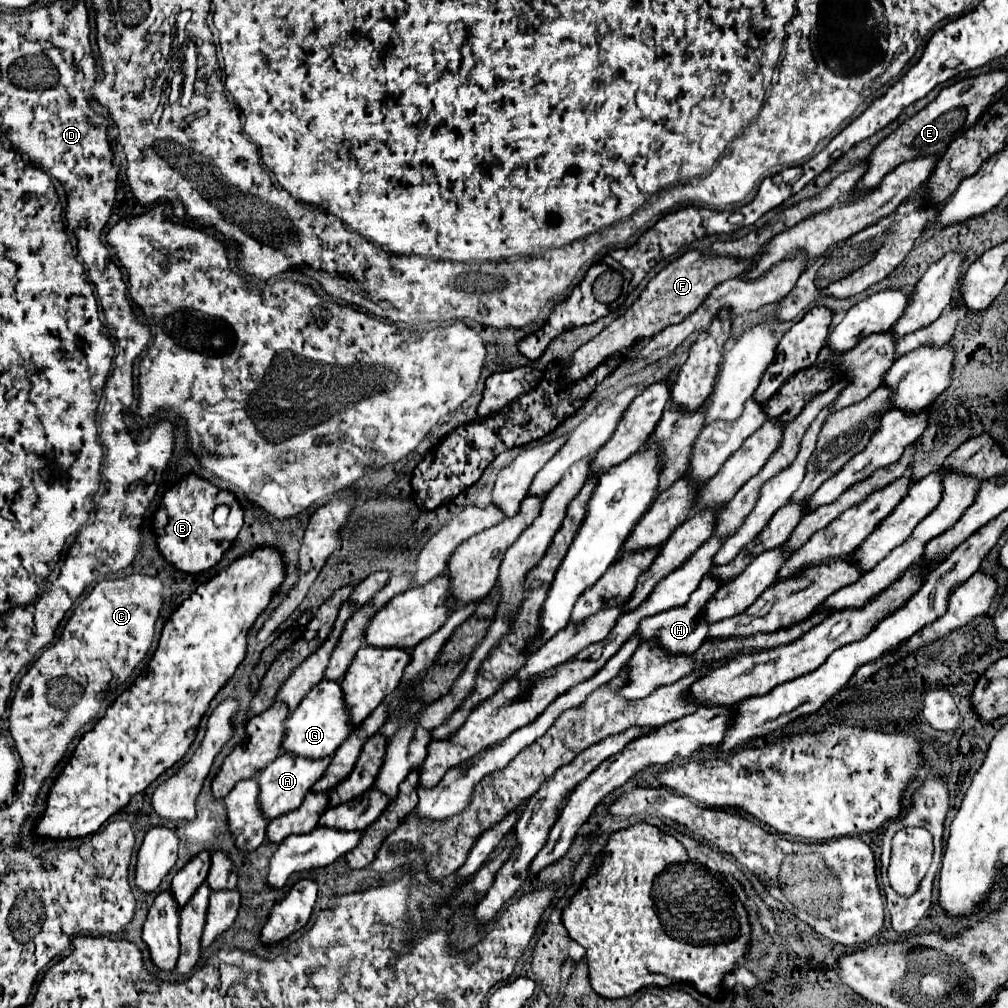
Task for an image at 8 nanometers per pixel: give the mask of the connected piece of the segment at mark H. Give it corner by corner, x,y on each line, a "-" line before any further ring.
705,574
699,588
691,594
687,604
669,608
665,612
645,618
639,626
639,634
643,636
643,640
657,640
669,654
693,654
709,632
709,624
705,624
705,620
701,620
701,604
705,604
705,600
709,600
709,596
713,596
713,592
717,592
717,588
721,588
721,584
723,584
721,578

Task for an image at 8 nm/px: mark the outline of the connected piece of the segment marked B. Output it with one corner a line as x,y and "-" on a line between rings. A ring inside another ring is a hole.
189,474
183,480
179,480
165,496
161,506
155,512
153,528
157,532
157,546
161,554
167,558
171,566
177,570
195,574
205,572
213,568
223,552
231,546
231,542
237,538
241,526
243,526
243,506
241,502
227,490
219,490
211,482
-
219,504
229,506
229,522
223,528
217,528
213,524
213,512

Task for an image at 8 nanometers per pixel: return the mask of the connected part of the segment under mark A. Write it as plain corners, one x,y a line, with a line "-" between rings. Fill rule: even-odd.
281,752
279,758
267,768
263,768
257,776
259,788
261,788
259,800
261,800
263,814
269,820
273,820
289,810
299,808
305,794
313,788
317,780
321,780
321,774
325,774
325,768
329,766
329,762
331,762
329,756
325,756
325,760
301,760
301,756
285,756
285,752

